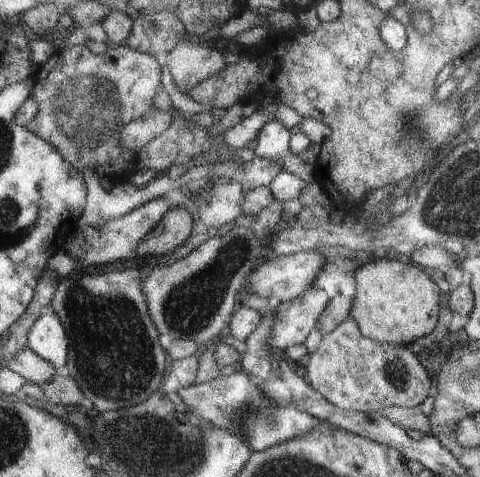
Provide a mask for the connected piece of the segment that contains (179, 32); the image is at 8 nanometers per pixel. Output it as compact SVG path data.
M170 11L143 13L132 20L123 44L151 55L159 51L169 53L184 34L182 23Z

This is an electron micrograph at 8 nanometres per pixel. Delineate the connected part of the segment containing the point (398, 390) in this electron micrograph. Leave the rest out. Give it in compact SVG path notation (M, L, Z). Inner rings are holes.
M347 318L337 324L331 332L321 338L317 348L309 353L307 360L307 382L309 387L317 392L326 402L345 411L373 412L383 406L418 407L429 396L431 382L426 372L416 360L413 350L407 346L379 343L363 337L355 322Z

